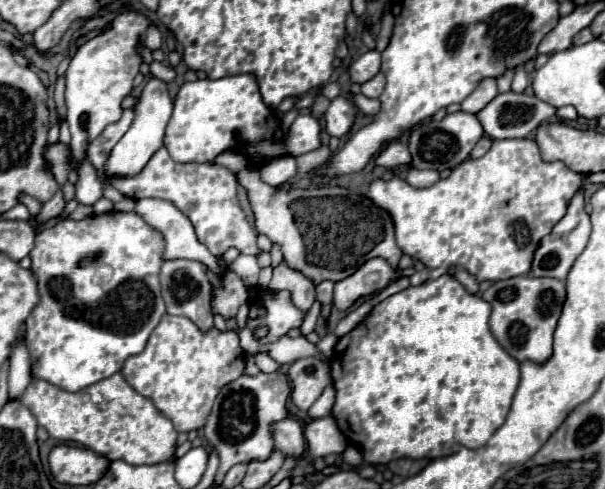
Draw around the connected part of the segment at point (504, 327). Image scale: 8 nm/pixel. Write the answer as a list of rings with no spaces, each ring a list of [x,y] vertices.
[[[515,276],[515,278],[507,278],[507,280],[499,280],[493,282],[481,296],[485,302],[491,304],[493,312],[489,318],[489,328],[491,334],[495,336],[495,340],[517,360],[517,362],[535,362],[535,364],[545,364],[549,360],[549,356],[553,354],[553,332],[565,302],[565,284],[561,280],[553,280],[553,278],[535,278],[535,276]]]

